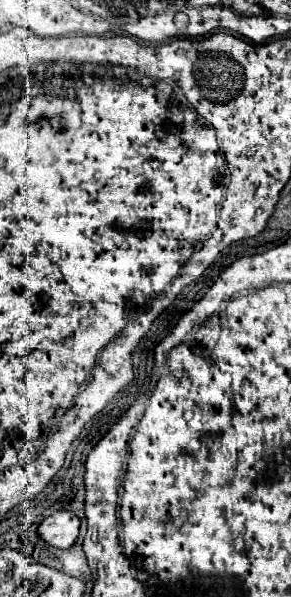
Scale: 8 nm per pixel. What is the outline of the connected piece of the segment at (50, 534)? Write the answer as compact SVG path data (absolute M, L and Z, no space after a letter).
M61 510L45 518L37 528L39 538L53 548L71 548L79 534L79 518L73 512Z

